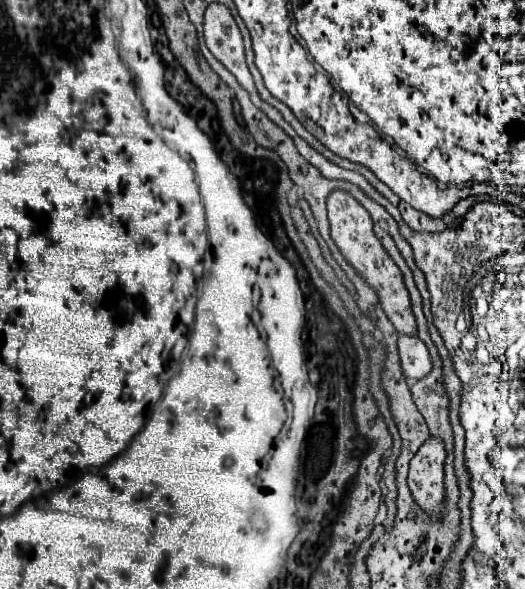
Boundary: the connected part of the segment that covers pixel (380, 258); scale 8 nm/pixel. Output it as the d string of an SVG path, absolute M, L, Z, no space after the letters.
M334 190L328 196L328 220L330 220L330 236L336 242L340 254L362 276L362 280L376 292L378 302L380 302L384 314L388 316L388 320L392 320L394 328L400 334L414 336L416 320L410 310L410 298L408 298L408 290L404 288L404 282L402 282L402 272L398 270L398 266L392 262L388 252L382 248L382 244L374 236L370 214L350 194Z

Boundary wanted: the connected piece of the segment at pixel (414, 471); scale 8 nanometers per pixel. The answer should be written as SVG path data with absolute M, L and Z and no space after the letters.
M440 438L426 440L410 462L408 486L418 502L430 516L442 512L444 506L444 444Z

